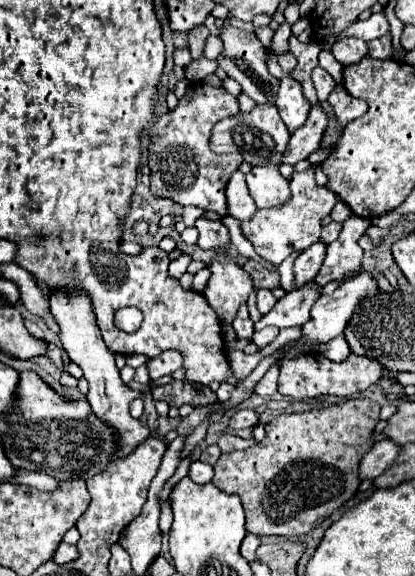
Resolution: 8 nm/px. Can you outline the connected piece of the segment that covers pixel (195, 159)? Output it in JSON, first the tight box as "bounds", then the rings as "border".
{"bounds":[148,82,242,216],"border":[[[204,82],[190,84],[178,108],[162,116],[152,128],[148,160],[152,194],[156,198],[170,198],[182,206],[200,206],[204,210],[214,210],[220,216],[226,216],[226,186],[232,170],[242,164],[242,154],[216,154],[210,150],[208,138],[216,122],[238,114],[238,98],[226,92],[222,86],[214,88]]]}

